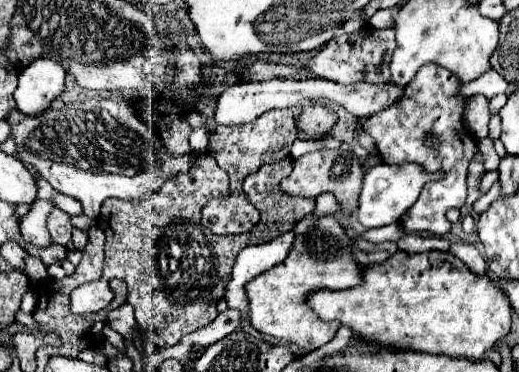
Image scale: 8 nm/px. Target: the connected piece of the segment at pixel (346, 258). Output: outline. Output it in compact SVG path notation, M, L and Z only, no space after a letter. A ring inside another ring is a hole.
M334 215L320 217L316 227L296 237L298 241L294 243L290 255L282 263L278 263L276 267L260 273L256 279L246 283L244 289L250 303L248 323L264 335L288 339L306 351L314 351L326 345L334 337L338 323L320 321L320 317L316 317L316 313L304 305L306 293L322 287L348 289L354 287L354 283L360 283L358 265L350 255L350 245L354 239L346 235L346 231L340 227ZM308 237L316 237L316 239L308 241Z

